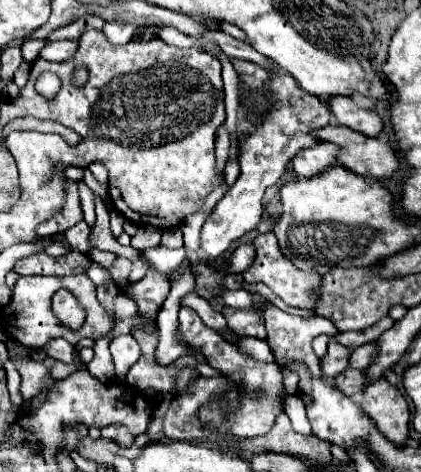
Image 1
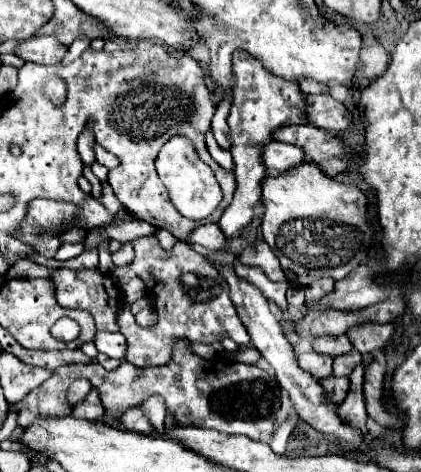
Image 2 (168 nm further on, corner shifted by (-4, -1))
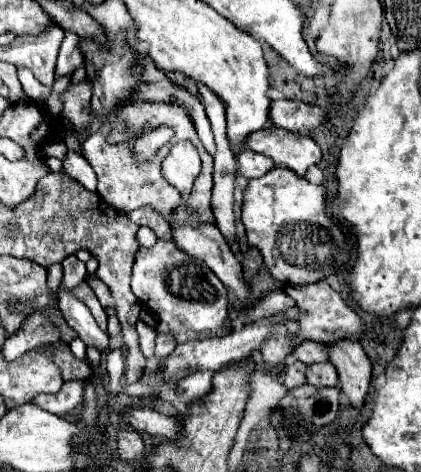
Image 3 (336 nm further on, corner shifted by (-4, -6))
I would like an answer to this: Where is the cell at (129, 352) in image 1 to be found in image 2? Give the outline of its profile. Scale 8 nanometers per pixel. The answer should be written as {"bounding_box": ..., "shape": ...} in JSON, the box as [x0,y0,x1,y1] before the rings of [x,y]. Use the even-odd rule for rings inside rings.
{"bounding_box":[94,333,128,359],"shape":[[[96,333],[96,339],[94,339],[94,345],[96,345],[96,349],[100,351],[100,353],[104,353],[104,355],[108,355],[108,357],[114,357],[114,359],[124,359],[124,355],[126,355],[126,347],[128,347],[128,343],[126,343],[126,339],[124,339],[124,335],[122,333]]]}

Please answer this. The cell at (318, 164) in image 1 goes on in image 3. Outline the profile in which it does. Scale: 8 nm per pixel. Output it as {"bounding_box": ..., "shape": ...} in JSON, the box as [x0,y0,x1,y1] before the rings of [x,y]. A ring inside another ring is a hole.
{"bounding_box":[238,150,272,180],"shape":[[[244,150],[238,156],[238,174],[244,176],[244,178],[248,178],[248,180],[264,176],[270,168],[272,168],[272,160],[268,160],[266,156],[260,156],[256,152]]]}

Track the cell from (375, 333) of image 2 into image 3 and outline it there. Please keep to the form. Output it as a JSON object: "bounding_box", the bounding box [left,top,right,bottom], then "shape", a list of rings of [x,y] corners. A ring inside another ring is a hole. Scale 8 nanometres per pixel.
{"bounding_box":[286,280,364,344],"shape":[[[326,280],[314,282],[314,284],[304,284],[304,286],[286,286],[286,294],[296,300],[296,306],[304,316],[298,320],[298,330],[294,334],[294,342],[300,344],[304,340],[314,340],[322,344],[332,344],[334,340],[342,340],[348,336],[358,336],[364,332],[362,320],[358,314],[346,306],[346,302],[340,298],[338,292],[334,292]]]}

